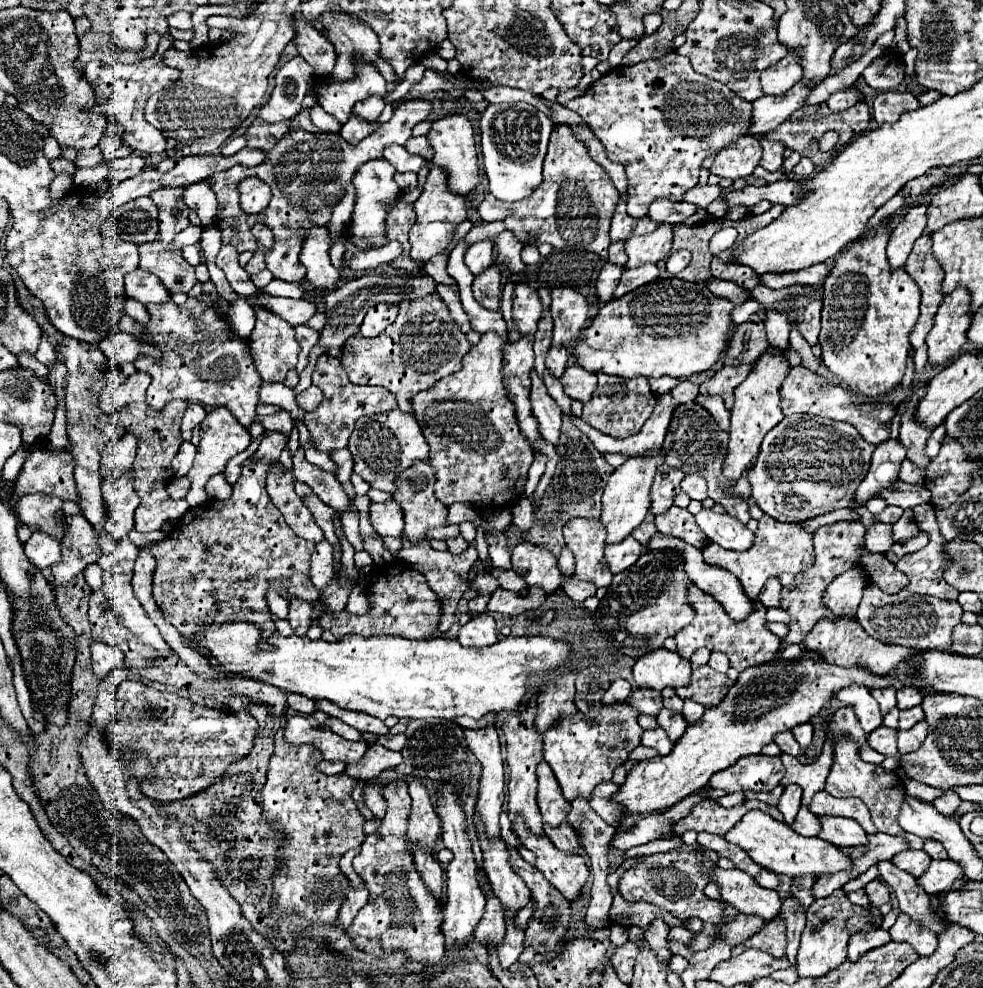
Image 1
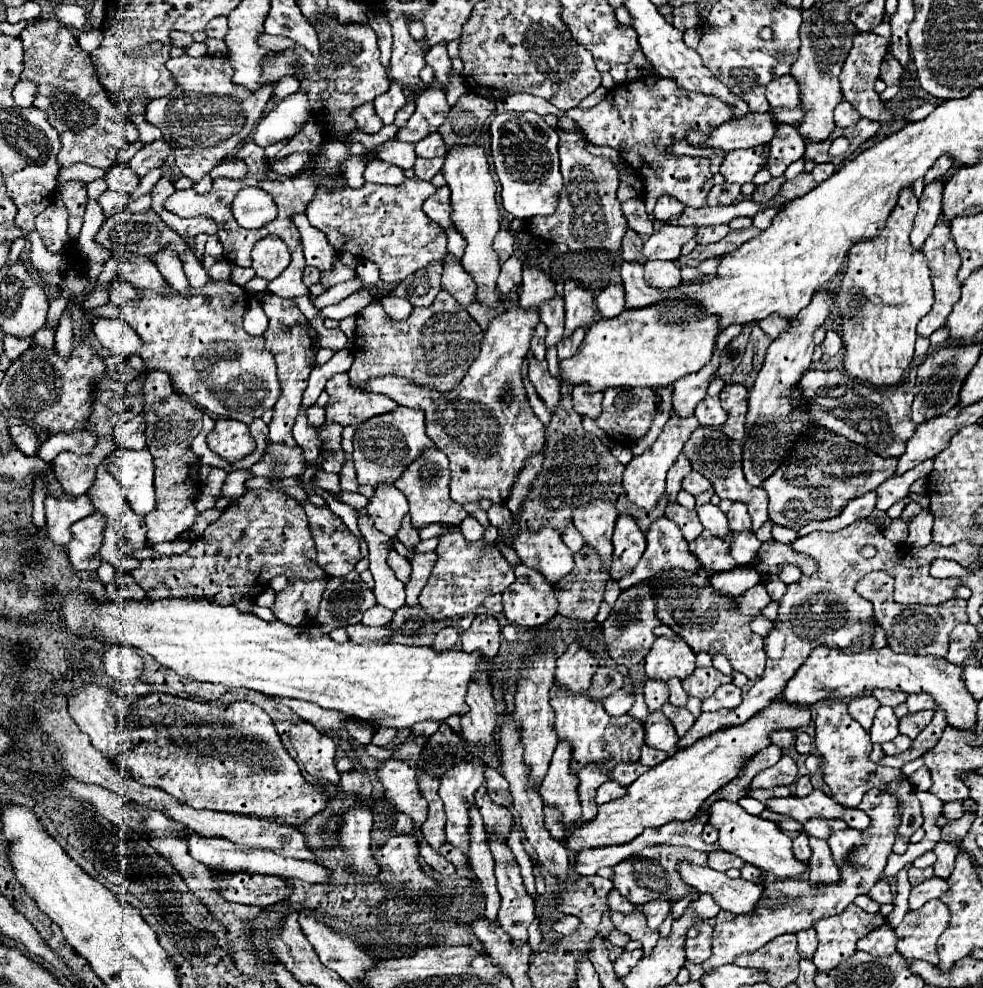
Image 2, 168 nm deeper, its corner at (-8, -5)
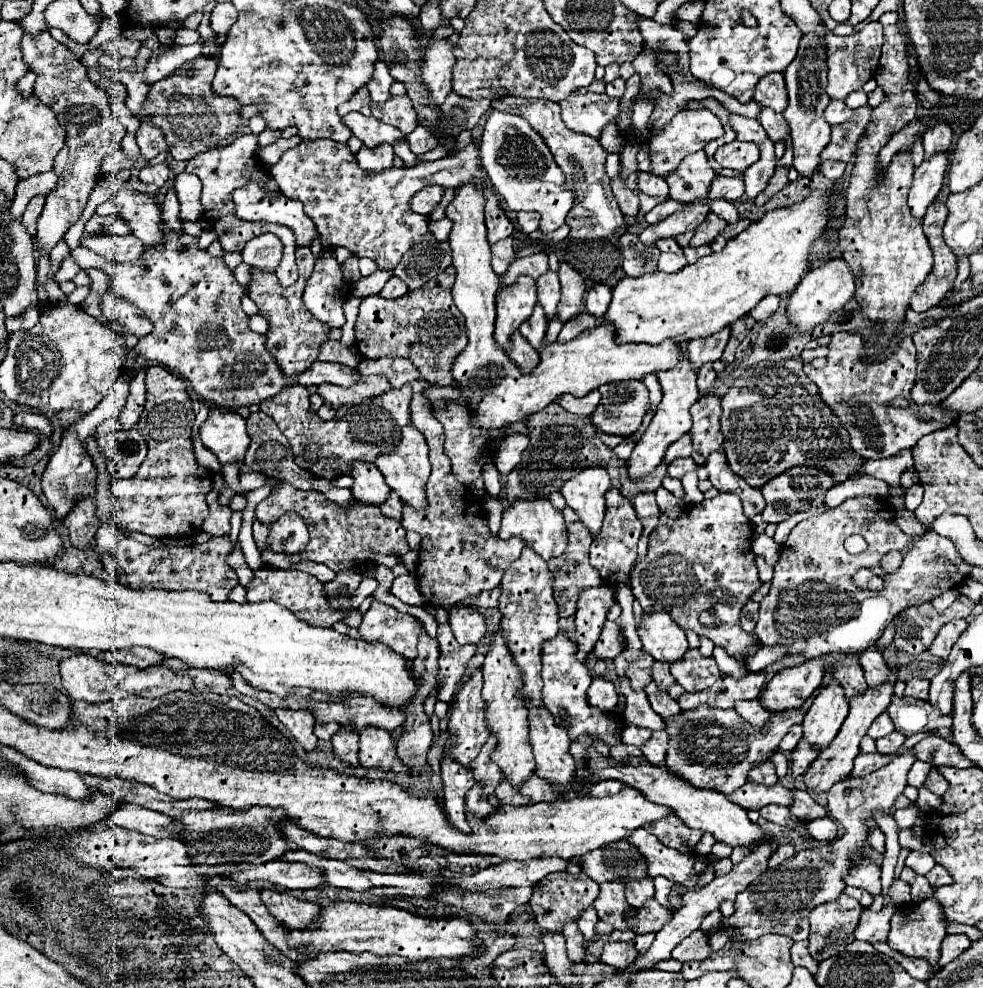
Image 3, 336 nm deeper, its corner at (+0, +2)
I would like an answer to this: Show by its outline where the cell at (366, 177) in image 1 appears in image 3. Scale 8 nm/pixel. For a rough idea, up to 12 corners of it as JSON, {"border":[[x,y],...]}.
{"border":[[388,143],[374,149],[362,147],[358,165],[378,173],[392,165],[394,153]]}

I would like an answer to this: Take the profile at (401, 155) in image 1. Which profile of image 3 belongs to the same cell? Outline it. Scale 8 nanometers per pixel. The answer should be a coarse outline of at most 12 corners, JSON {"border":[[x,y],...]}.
{"border":[[348,113],[342,123],[366,145],[404,137],[374,117]]}

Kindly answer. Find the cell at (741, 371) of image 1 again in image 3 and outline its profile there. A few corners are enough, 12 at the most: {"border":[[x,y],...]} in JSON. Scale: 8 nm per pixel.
{"border":[[720,397],[690,409],[692,459],[704,465],[722,447]]}

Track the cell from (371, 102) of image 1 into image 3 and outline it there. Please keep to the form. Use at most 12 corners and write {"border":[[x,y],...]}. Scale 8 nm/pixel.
{"border":[[384,61],[374,63],[374,75],[366,83],[372,101],[390,99],[394,79]]}

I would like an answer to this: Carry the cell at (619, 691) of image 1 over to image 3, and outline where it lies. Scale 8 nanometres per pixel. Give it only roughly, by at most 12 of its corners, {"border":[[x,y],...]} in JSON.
{"border":[[596,677],[588,689],[588,703],[600,711],[618,705],[612,681]]}

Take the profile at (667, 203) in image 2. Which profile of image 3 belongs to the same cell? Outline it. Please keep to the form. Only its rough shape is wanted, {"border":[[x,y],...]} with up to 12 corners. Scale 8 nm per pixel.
{"border":[[640,171],[638,189],[650,197],[668,197],[662,177]]}

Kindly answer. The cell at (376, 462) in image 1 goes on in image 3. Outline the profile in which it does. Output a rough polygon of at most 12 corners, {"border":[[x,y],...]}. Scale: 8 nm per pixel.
{"border":[[302,385],[260,403],[294,461],[332,480],[392,451],[412,387],[322,421]]}

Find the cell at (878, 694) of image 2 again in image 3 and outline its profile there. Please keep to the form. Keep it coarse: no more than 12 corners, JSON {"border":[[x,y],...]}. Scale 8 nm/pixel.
{"border":[[876,645],[860,655],[868,687],[878,687],[890,673]]}

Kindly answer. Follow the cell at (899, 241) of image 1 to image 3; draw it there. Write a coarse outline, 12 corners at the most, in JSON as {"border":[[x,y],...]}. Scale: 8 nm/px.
{"border":[[948,153],[924,159],[914,171],[908,205],[914,217],[942,189]]}

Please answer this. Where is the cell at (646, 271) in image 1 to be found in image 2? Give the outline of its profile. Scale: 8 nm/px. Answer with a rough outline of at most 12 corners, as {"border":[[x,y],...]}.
{"border":[[646,262],[644,278],[656,290],[680,284],[674,262]]}

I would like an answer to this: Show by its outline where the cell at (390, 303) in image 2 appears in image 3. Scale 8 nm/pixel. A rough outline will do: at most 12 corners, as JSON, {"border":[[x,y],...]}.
{"border":[[392,277],[380,291],[384,299],[398,299],[408,293],[402,279]]}

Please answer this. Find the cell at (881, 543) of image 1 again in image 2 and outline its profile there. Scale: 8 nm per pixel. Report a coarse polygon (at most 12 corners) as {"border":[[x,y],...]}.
{"border":[[902,520],[882,530],[894,544],[902,544],[908,538],[908,526]]}

